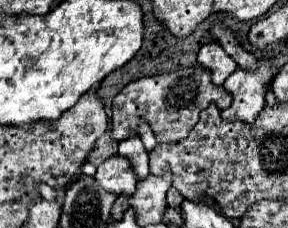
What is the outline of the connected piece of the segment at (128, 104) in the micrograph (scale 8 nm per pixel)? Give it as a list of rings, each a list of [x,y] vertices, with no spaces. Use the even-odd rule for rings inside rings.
[[[186,67],[168,75],[144,77],[128,83],[116,97],[112,105],[112,137],[116,141],[126,139],[130,131],[136,133],[138,119],[142,117],[154,131],[158,143],[164,141],[180,141],[188,135],[188,131],[196,125],[198,115],[210,103],[216,103],[220,109],[226,109],[232,103],[232,93],[228,93],[222,85],[212,83],[210,69]]]

